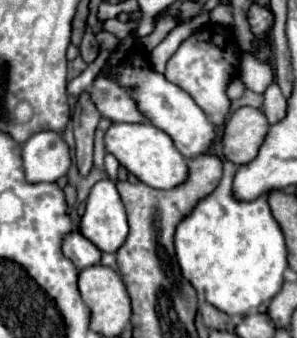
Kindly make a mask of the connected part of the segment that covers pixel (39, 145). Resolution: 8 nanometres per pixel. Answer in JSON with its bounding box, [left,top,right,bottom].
[22,131,72,183]

